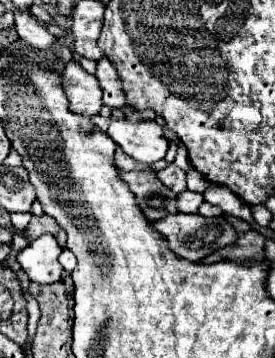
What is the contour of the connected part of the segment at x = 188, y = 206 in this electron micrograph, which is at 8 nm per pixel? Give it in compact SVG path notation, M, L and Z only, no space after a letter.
M184 190L176 196L176 202L178 202L178 212L184 212L184 214L190 214L190 212L196 212L198 206L202 204L202 196L196 194L196 192L190 192L190 190Z

